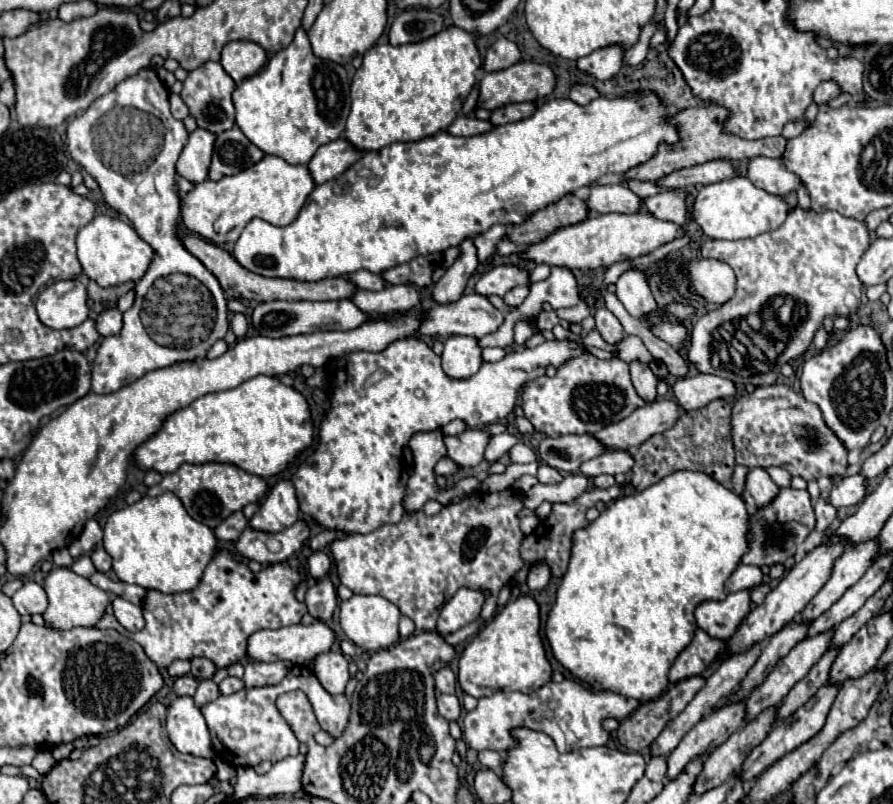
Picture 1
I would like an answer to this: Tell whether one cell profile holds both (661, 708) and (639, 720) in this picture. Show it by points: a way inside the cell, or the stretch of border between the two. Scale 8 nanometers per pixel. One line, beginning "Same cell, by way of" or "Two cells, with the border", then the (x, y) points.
Same cell, by way of (648, 708)

